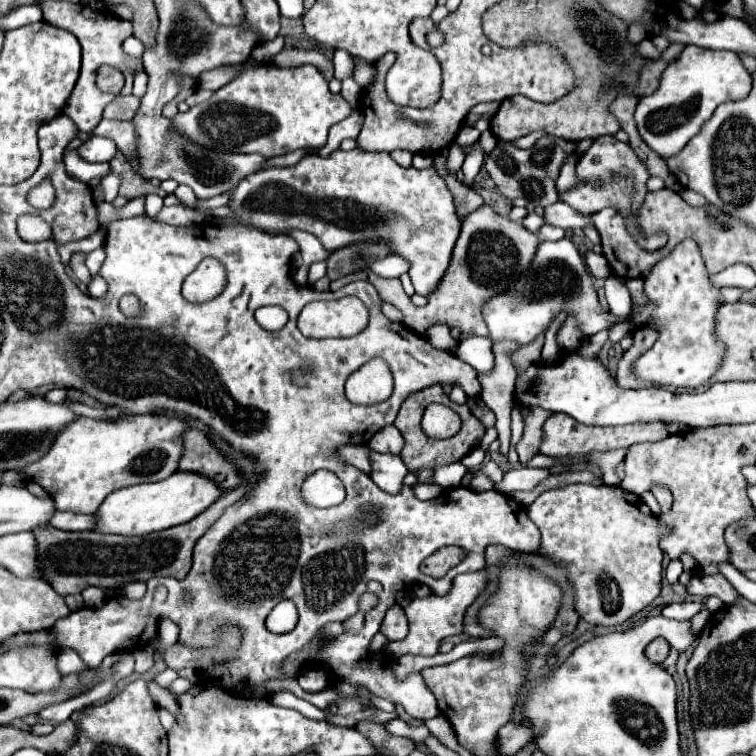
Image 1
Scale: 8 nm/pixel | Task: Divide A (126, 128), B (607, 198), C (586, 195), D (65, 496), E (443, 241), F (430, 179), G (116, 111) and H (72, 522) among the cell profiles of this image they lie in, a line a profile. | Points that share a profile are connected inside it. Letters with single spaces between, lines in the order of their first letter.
A
B C
D
E F
G
H

